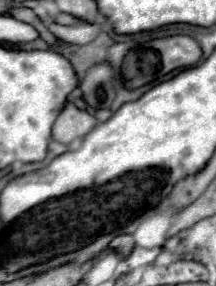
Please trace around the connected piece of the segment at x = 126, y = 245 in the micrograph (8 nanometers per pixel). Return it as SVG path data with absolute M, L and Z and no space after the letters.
M120 234L120 236L116 236L116 238L110 242L110 246L112 246L114 250L118 250L118 252L126 254L126 252L134 246L134 240L132 240L132 236L130 236L130 234Z

